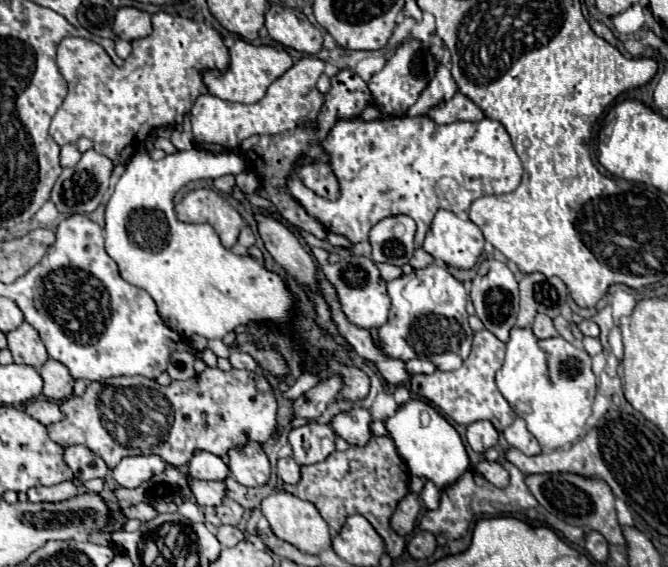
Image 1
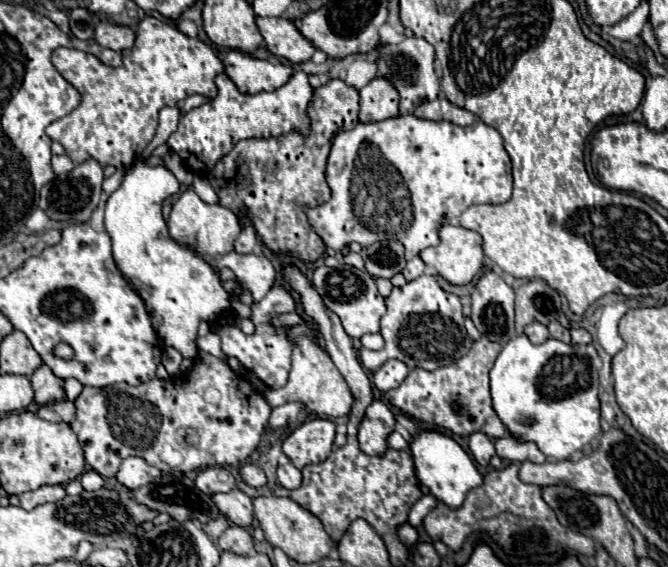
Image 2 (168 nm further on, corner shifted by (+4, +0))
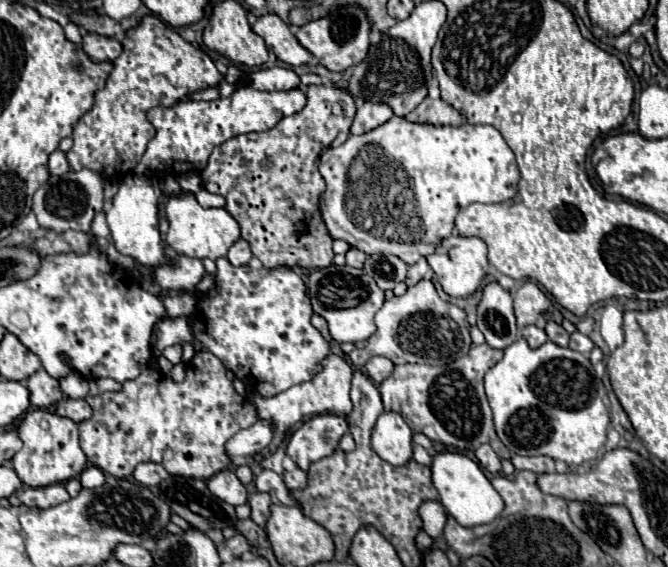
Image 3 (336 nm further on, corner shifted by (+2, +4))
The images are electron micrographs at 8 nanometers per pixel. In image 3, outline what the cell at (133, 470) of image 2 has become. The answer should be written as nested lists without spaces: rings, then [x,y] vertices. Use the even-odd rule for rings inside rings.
[[[142,463],[134,469],[134,479],[146,487],[154,487],[168,479],[168,471],[160,463]]]

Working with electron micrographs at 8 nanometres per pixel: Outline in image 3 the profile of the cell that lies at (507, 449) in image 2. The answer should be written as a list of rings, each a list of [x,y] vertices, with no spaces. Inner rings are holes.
[[[512,457],[512,465],[518,471],[532,471],[536,475],[540,473],[554,473],[554,461],[550,457]]]

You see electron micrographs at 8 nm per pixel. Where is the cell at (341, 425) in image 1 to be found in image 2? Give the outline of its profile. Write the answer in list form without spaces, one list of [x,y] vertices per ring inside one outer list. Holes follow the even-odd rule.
[[[374,399],[368,405],[368,409],[366,409],[366,413],[358,425],[360,449],[366,455],[384,453],[384,449],[388,449],[386,437],[394,429],[394,423],[396,423],[394,413],[380,399]]]

